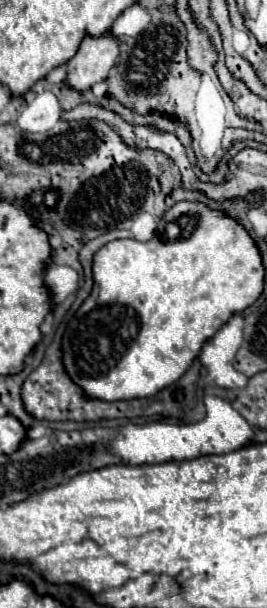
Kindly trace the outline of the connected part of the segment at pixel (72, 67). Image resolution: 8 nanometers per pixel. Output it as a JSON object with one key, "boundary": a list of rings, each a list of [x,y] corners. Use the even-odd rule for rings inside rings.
{"boundary":[[[87,35],[77,51],[77,55],[67,61],[67,83],[79,91],[93,87],[95,83],[107,79],[111,67],[119,57],[121,43],[111,35],[91,37]]]}

